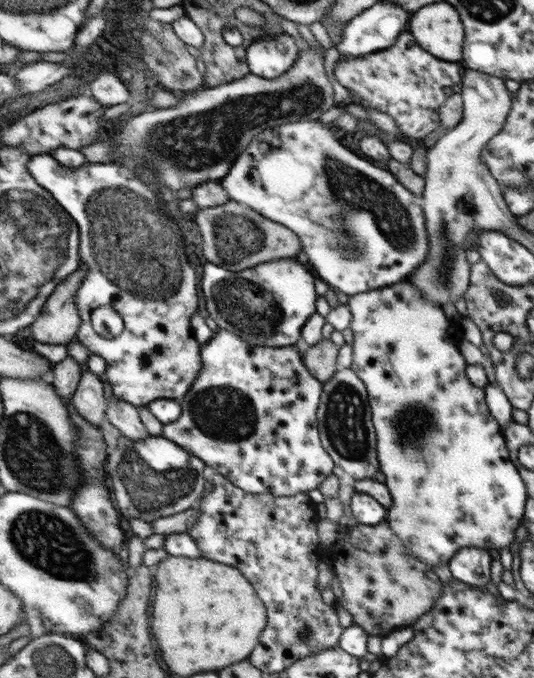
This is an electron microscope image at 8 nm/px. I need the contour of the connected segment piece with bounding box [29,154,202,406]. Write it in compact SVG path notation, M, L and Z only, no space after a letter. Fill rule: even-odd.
M42 154L37 156L32 156L30 160L30 173L34 175L34 179L41 185L45 190L48 190L59 204L61 204L67 211L69 215L75 220L75 223L78 224L80 229L80 252L82 260L85 261L87 266L87 279L83 281L83 285L78 292L78 307L80 313L82 314L82 327L79 329L77 340L78 342L85 346L90 354L99 354L103 356L107 363L107 368L104 378L111 384L113 388L113 394L117 399L123 399L127 402L130 402L135 406L148 405L150 402L157 401L159 398L175 399L179 400L183 397L190 389L194 382L194 378L198 376L202 361L201 361L201 350L202 346L195 338L191 327L191 316L193 312L197 310L197 284L195 284L195 274L193 274L193 268L187 264L185 260L185 254L183 254L183 244L181 244L181 238L179 238L179 232L177 232L177 226L171 222L171 218L167 218L165 214L163 216L163 230L161 230L161 238L159 238L159 200L157 200L157 194L153 192L155 186L147 186L143 184L131 170L127 170L127 166L121 166L121 164L111 164L107 163L90 163L80 166L79 168L63 166L58 159L53 158L50 154ZM102 306L113 306L117 312L123 317L125 328L124 331L109 340L109 338L101 338L100 334L97 334L95 330L92 314L97 308Z

